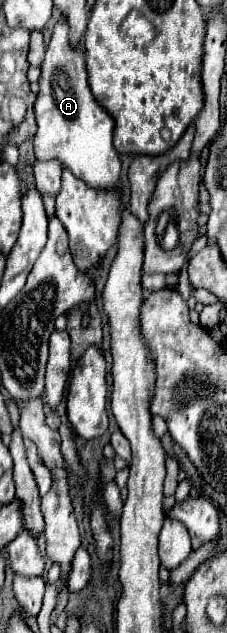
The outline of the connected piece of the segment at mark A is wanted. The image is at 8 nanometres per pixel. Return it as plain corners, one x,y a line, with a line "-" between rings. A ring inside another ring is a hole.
59,20
41,64
39,94
35,100
35,158
59,160
63,168
71,170
91,188
121,190
121,160
113,148
113,120
95,102
87,84
85,56
69,46
67,30
67,22

